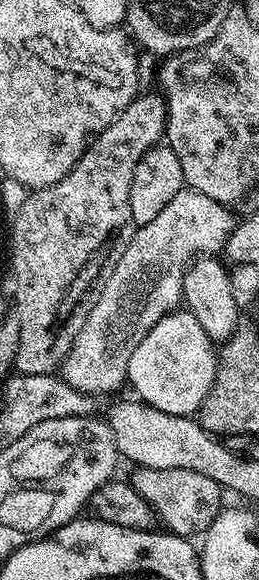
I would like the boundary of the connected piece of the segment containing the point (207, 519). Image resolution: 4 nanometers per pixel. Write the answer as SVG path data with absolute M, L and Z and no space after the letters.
M154 467L136 468L136 473L129 477L129 482L136 489L137 495L143 500L144 506L151 509L163 520L162 528L169 533L175 533L179 537L188 539L194 538L194 533L198 535L206 534L207 528L217 519L217 515L224 508L223 489L210 477L210 472L199 472L197 470L158 470Z

